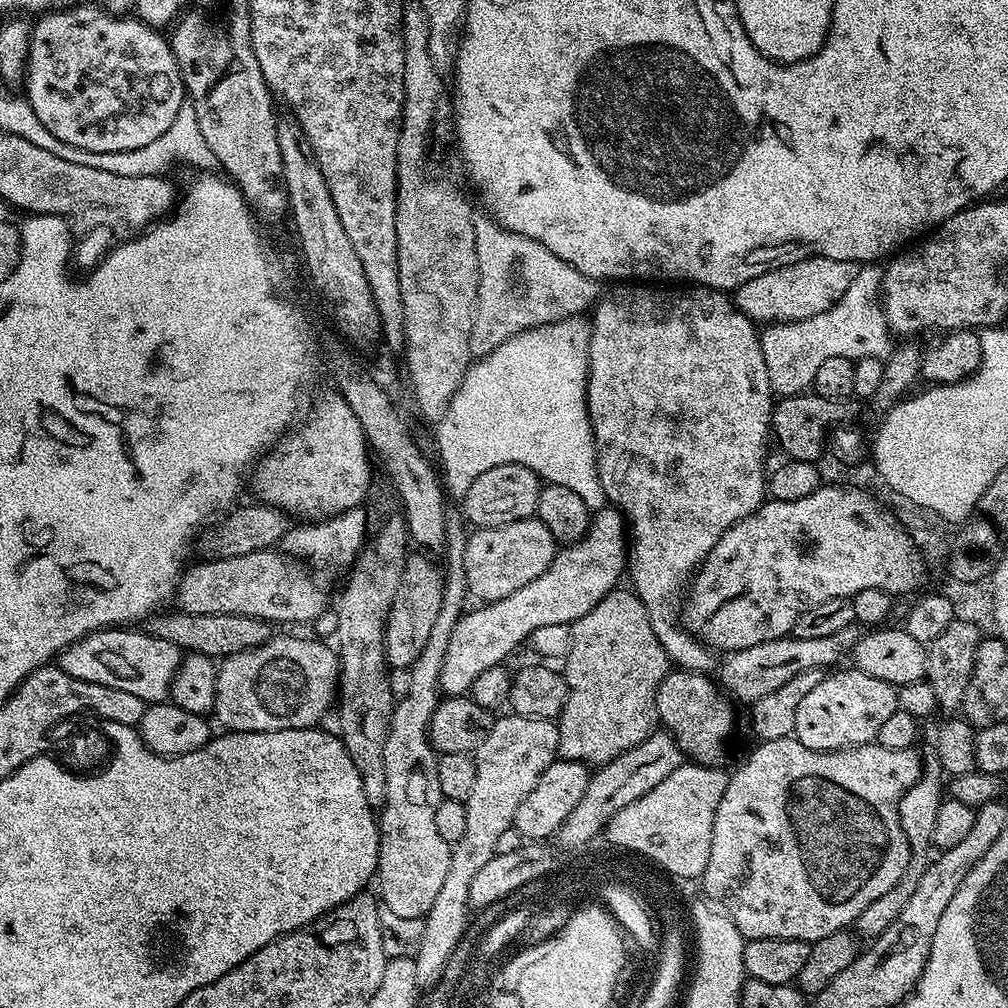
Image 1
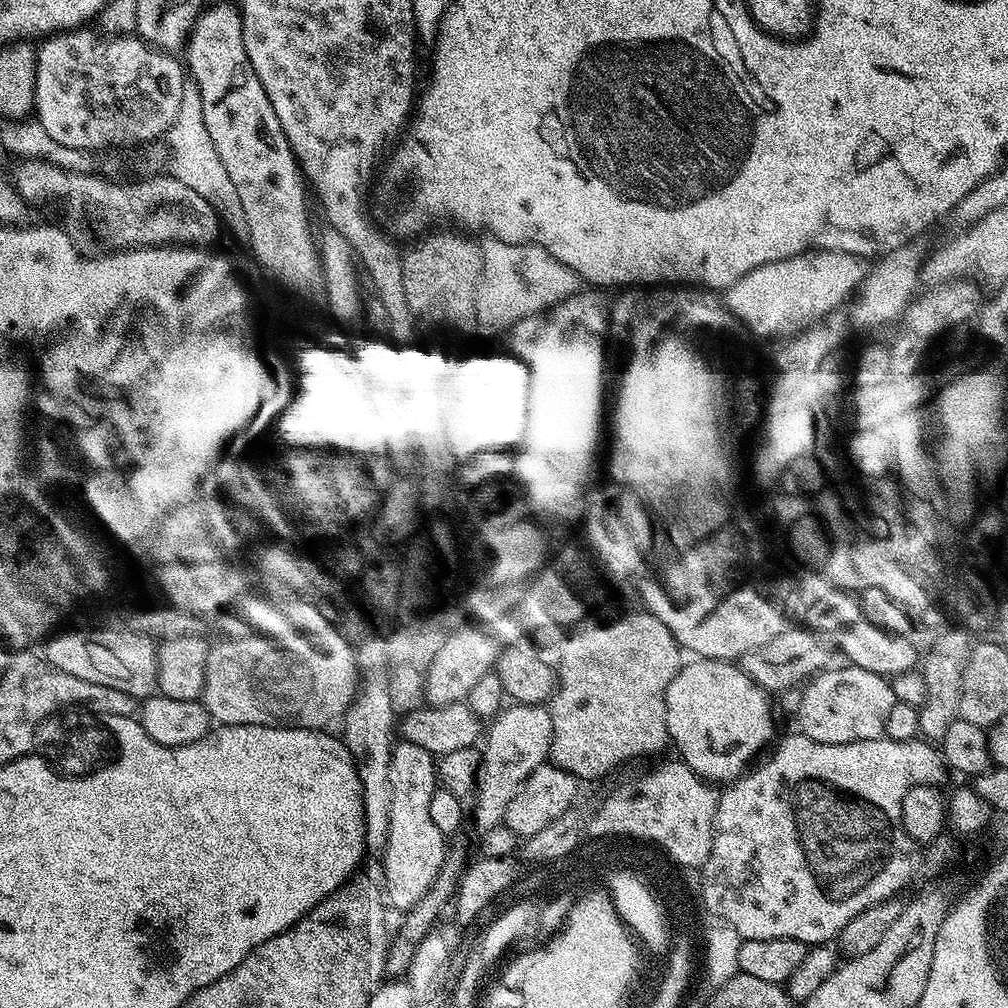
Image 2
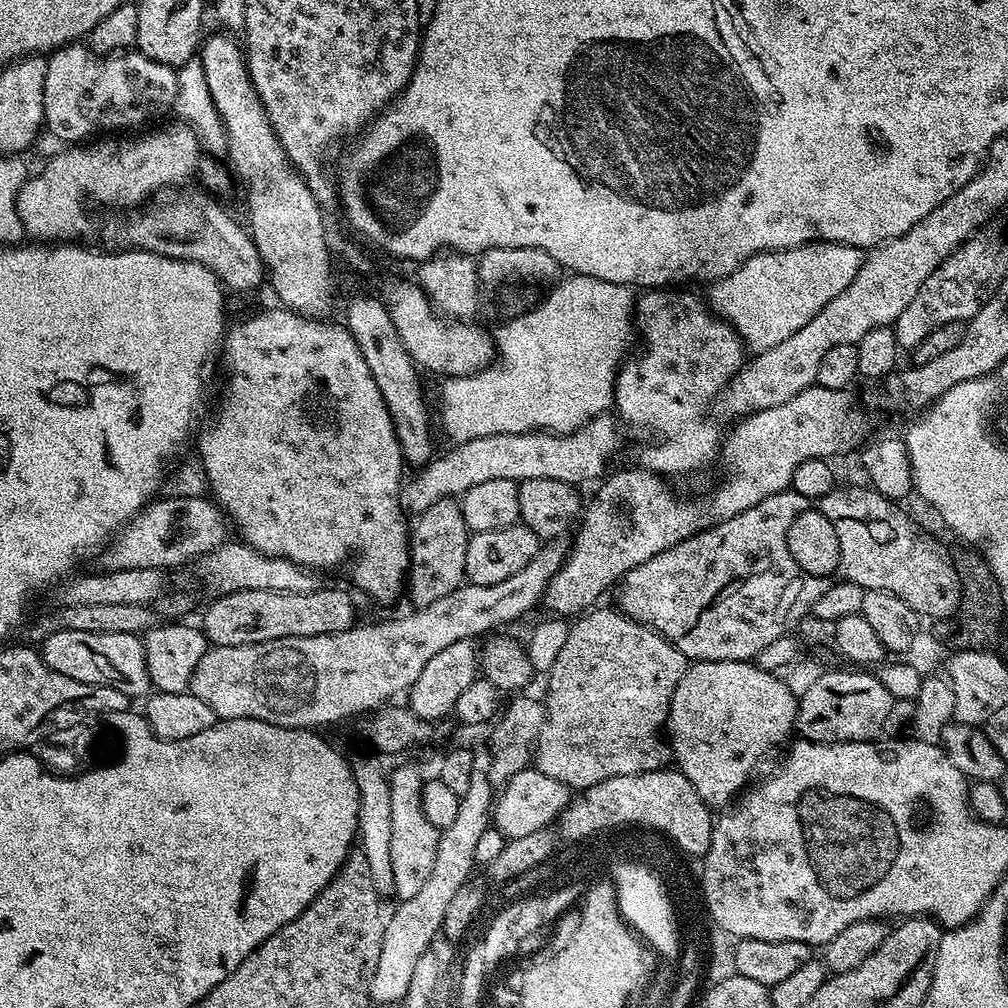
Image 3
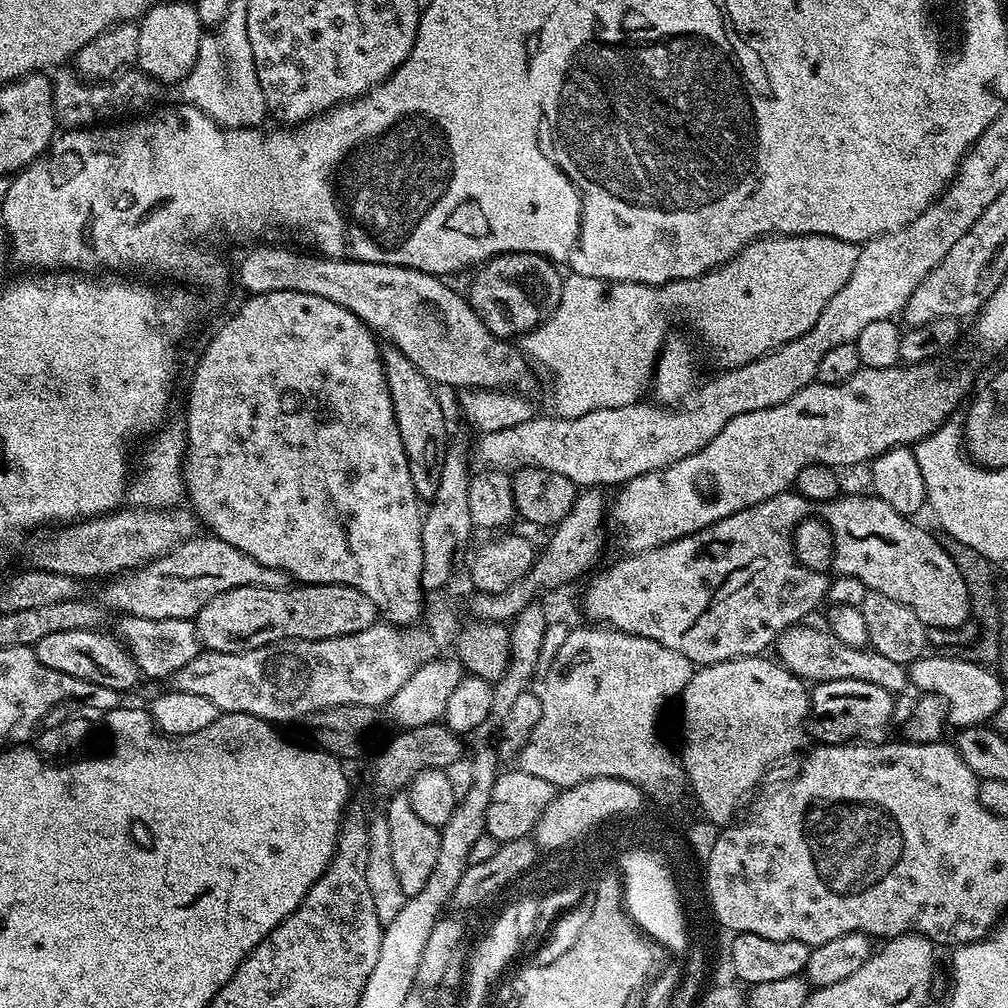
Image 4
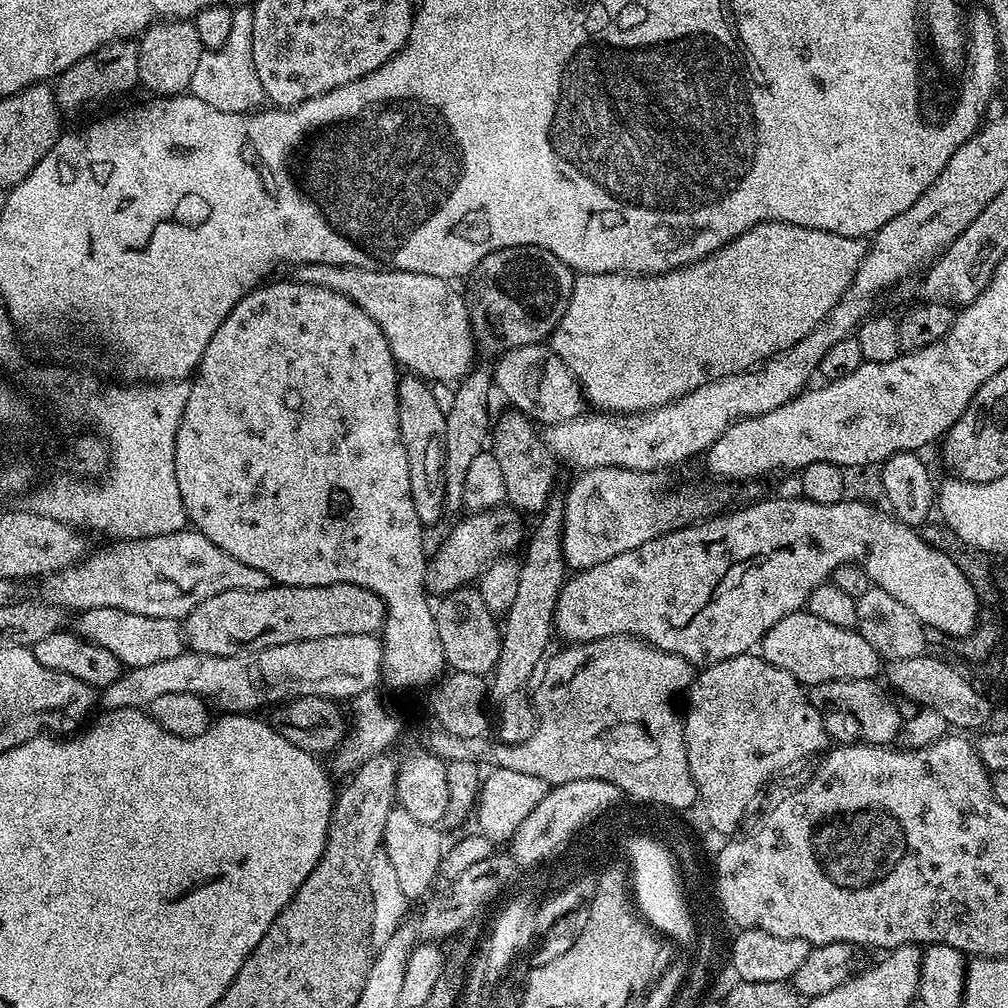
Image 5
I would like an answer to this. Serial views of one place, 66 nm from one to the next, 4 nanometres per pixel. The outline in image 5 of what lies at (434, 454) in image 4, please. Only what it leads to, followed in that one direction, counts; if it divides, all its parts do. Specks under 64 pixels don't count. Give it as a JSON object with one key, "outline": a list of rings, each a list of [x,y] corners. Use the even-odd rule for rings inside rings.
{"outline":[[[415,374],[401,375],[398,386],[398,426],[410,466],[410,498],[414,502],[414,514],[418,514],[420,523],[425,526],[438,523],[444,512],[446,513],[446,408],[443,403],[440,405],[440,400],[432,393],[432,388],[429,381]]]}

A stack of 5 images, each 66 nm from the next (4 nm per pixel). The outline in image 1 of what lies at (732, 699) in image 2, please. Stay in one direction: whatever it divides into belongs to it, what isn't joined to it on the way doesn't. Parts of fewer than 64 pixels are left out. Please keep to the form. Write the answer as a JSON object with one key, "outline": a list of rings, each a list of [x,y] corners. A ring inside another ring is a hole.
{"outline":[[[687,670],[669,671],[656,691],[656,715],[659,723],[675,737],[685,757],[697,764],[716,766],[724,756],[724,747],[728,744],[728,735],[732,732],[732,708],[724,701],[725,693],[718,687],[715,679],[708,674],[693,674]]]}

